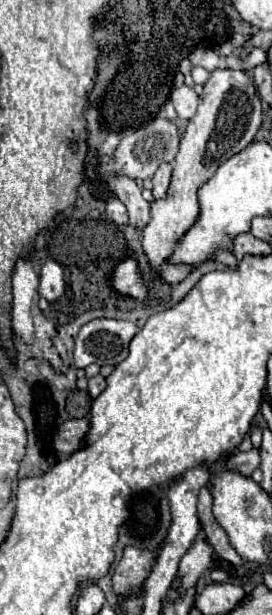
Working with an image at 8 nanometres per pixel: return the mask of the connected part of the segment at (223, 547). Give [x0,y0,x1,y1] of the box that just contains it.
[197,487,243,567]

